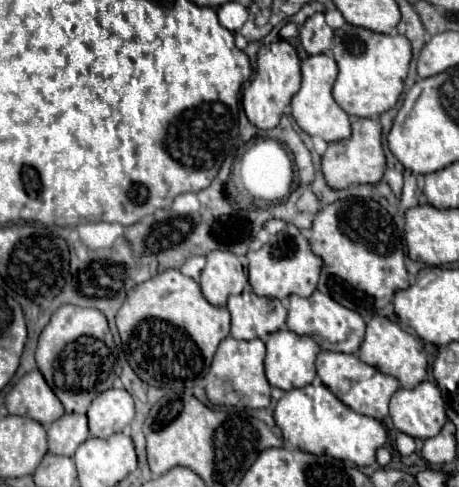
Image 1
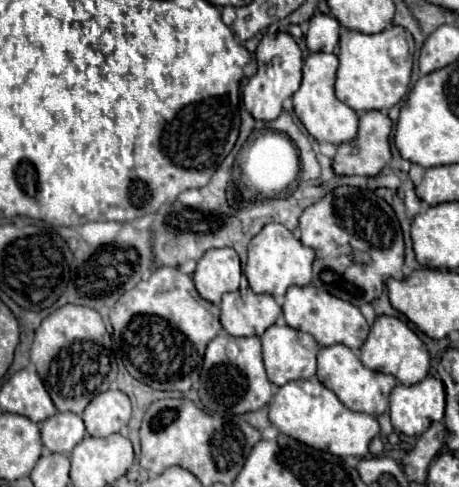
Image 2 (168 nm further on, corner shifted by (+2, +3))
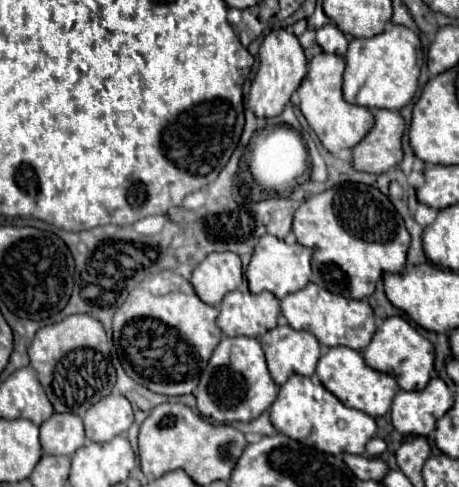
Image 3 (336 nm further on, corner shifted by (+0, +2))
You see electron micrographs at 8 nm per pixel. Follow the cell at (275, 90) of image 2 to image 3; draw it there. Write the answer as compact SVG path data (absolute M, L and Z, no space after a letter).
M284 28L272 30L260 46L260 68L258 68L256 78L252 80L250 94L248 94L248 102L250 102L252 112L258 118L274 118L274 116L282 114L284 106L290 102L292 92L304 80L306 66L308 66L308 60L304 56L304 50L302 50L298 38Z

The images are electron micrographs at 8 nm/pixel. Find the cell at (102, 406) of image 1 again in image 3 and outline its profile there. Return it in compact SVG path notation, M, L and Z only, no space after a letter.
M112 392L82 416L82 422L86 426L86 436L92 442L108 442L110 438L126 432L134 422L134 412L130 402L118 394Z

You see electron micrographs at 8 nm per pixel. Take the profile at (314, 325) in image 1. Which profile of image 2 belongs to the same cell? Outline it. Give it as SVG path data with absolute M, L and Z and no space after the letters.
M314 285L290 287L286 291L286 301L282 305L282 313L290 327L310 333L320 345L342 343L342 345L348 345L350 349L358 349L366 341L368 331L370 331L364 315L360 313L360 309L356 305L342 301L326 291L320 291Z

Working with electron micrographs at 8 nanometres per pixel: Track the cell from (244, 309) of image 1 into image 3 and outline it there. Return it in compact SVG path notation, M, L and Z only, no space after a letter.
M230 292L222 300L216 324L226 336L258 338L278 324L278 316L280 302L274 294Z

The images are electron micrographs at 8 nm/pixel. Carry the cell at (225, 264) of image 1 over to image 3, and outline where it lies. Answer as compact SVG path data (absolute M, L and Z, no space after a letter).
M212 252L192 272L190 278L198 298L218 306L222 298L242 284L242 264L234 252Z

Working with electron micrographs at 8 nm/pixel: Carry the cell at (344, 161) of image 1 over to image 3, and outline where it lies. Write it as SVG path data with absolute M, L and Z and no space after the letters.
M376 110L372 130L352 148L352 166L360 172L382 174L402 162L404 120L396 110Z

